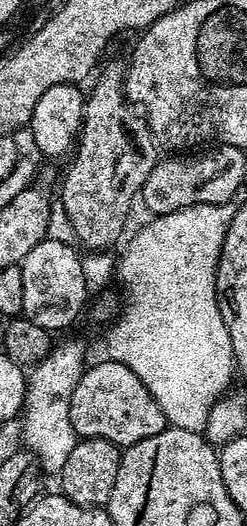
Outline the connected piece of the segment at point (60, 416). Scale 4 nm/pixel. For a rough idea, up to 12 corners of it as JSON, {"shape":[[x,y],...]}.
{"shape":[[58,340],[28,376],[22,442],[51,475],[79,440],[69,401],[86,367]]}

